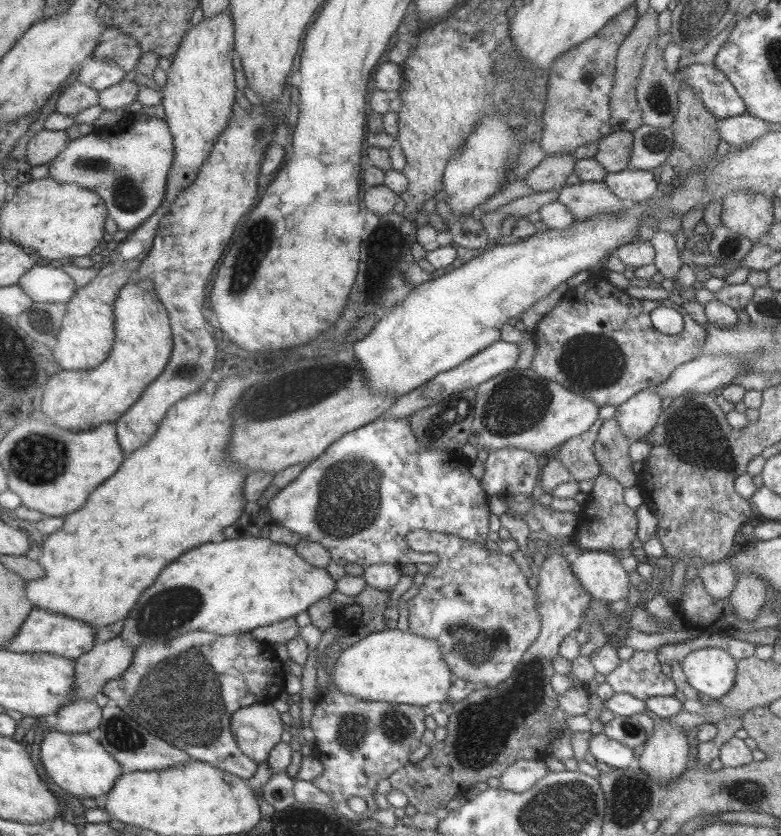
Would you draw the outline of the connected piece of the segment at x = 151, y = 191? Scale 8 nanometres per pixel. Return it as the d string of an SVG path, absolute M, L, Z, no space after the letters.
M138 113L130 114L111 126L100 127L95 133L69 142L67 148L50 162L48 176L61 184L78 184L97 192L105 200L110 218L116 222L117 228L132 233L152 217L164 203L168 176L176 158L174 139L166 119L153 118L146 114L142 116L138 116Z

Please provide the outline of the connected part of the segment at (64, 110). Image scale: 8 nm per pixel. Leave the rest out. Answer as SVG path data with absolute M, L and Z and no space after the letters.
M75 80L61 93L61 97L57 100L55 110L61 114L77 116L77 114L83 112L83 110L87 110L87 108L91 108L91 106L97 106L99 101L100 91Z

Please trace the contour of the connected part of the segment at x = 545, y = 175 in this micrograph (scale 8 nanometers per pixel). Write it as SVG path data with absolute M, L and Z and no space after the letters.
M572 154L545 155L543 160L532 168L529 174L526 174L525 182L533 193L561 188L567 176L572 174L575 161Z

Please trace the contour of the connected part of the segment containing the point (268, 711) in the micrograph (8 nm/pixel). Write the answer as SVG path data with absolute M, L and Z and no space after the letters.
M253 703L237 709L232 714L231 731L235 734L236 743L243 755L260 763L268 759L269 751L280 742L279 736L286 726L279 719L279 712L267 703Z

